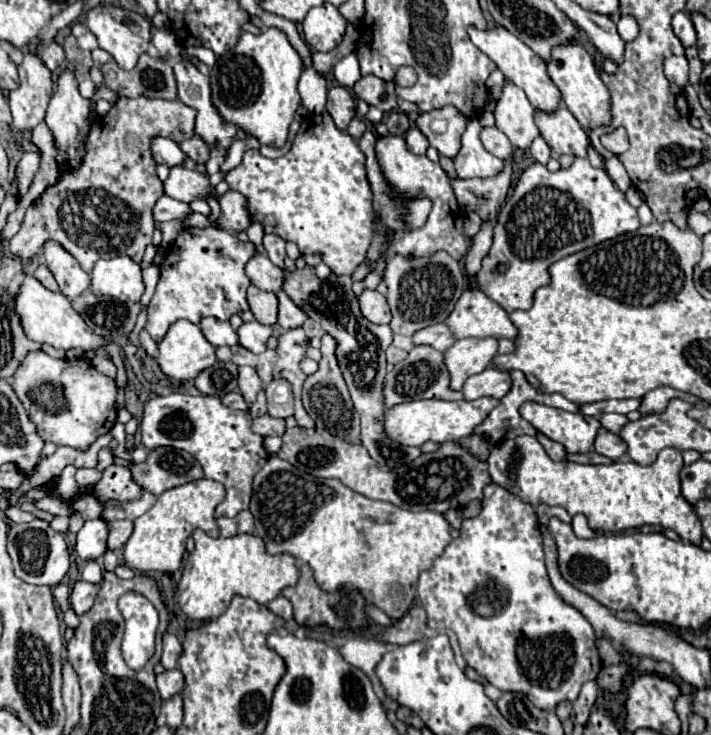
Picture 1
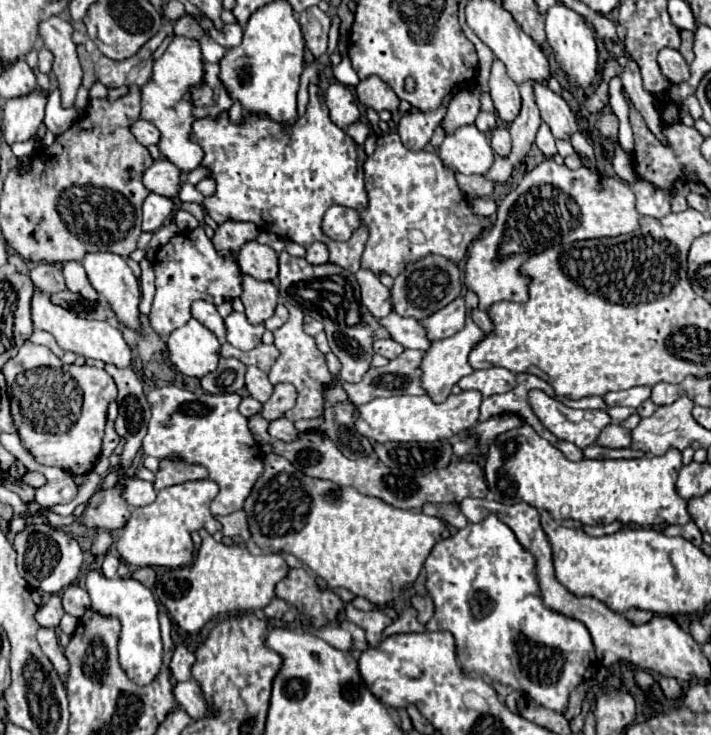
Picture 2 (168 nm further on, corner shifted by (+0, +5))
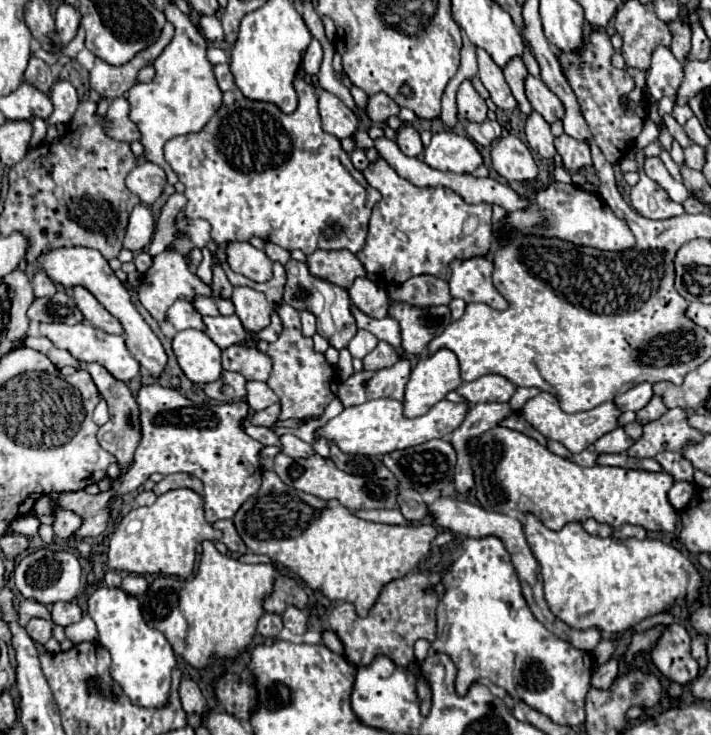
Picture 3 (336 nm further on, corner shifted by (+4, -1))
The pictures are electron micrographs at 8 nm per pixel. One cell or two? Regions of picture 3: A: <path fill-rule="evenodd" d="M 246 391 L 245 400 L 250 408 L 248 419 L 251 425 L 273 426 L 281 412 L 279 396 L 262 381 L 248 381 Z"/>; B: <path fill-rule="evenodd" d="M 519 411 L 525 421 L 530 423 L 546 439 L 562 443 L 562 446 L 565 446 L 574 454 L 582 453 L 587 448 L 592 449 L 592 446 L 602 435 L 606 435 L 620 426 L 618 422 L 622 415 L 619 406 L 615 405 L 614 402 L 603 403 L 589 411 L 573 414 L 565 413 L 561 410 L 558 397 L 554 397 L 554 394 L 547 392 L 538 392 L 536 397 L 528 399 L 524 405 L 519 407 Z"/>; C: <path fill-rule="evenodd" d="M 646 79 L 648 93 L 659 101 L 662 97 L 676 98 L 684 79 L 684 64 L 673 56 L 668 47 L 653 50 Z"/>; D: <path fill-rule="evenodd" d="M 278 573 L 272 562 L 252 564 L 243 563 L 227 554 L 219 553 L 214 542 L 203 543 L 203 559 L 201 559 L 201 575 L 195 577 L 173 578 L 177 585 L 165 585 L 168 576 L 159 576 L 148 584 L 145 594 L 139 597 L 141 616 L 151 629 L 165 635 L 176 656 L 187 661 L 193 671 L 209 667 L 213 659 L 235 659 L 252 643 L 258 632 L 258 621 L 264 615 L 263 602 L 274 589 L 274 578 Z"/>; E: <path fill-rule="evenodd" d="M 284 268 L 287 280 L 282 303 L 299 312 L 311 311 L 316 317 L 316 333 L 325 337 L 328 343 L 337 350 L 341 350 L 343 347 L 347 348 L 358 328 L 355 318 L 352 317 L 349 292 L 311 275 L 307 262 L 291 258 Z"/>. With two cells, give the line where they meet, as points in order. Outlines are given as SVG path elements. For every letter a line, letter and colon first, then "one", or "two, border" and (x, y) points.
A: two, border (279, 402), (277, 401), (261, 410), (250, 413)
B: one
C: one
D: one
E: one

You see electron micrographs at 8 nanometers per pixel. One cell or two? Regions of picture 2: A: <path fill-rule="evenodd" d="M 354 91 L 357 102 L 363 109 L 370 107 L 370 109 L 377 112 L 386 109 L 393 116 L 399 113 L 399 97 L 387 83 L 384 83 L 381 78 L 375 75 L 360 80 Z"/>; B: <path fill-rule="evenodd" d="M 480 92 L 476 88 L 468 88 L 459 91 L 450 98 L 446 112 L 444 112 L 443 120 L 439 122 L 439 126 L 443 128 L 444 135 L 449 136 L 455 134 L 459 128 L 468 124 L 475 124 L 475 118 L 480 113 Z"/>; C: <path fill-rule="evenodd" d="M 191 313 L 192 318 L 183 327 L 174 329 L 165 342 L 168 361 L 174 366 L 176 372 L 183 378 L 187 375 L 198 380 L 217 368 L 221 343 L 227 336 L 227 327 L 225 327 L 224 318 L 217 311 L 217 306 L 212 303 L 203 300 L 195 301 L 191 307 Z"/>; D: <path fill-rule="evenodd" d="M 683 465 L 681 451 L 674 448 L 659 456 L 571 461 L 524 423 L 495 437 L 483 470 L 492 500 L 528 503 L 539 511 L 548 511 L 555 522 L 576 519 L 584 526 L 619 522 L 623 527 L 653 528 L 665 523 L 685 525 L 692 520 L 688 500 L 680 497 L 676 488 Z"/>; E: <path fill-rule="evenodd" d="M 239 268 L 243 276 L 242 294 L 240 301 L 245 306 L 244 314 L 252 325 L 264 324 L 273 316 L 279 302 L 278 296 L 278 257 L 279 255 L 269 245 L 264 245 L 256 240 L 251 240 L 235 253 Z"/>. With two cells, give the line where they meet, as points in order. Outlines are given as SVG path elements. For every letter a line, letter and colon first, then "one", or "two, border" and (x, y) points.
A: one
B: one
C: two, border (192, 318), (196, 318), (206, 326), (221, 342)
D: one
E: two, border (244, 275), (250, 274), (258, 280), (276, 283)

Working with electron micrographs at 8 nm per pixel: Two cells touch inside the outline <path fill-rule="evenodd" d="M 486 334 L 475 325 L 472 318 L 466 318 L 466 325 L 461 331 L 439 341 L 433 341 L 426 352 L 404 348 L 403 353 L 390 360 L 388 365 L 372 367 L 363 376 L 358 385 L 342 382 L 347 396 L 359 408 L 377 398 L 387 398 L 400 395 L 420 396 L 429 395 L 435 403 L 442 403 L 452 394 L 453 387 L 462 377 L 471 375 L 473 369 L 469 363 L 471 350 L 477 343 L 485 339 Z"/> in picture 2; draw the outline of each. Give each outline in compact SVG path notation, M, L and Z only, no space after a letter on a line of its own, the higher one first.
M467 317L466 325L461 331L452 335L452 337L431 343L431 347L425 352L422 362L422 385L431 400L435 403L442 403L442 401L445 401L452 394L453 387L458 384L462 377L473 373L473 369L469 363L469 355L473 347L483 341L485 336L486 334L475 325L472 318Z
M404 348L403 353L396 357L396 359L390 360L388 365L381 367L372 367L370 371L367 371L363 376L362 382L358 385L352 385L350 383L342 382L347 396L359 408L360 405L365 405L377 398L387 398L400 395L407 396L420 396L427 395L422 385L422 362L425 357L425 352L416 349Z

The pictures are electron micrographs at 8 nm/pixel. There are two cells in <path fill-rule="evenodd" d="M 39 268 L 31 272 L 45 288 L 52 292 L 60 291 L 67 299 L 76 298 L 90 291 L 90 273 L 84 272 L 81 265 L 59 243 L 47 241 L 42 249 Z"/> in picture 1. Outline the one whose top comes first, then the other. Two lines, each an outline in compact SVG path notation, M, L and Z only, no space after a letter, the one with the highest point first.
M47 241L43 246L40 260L51 270L60 292L67 299L76 298L76 296L90 291L90 273L84 272L79 262L59 243Z
M39 262L39 268L35 271L32 270L31 274L34 278L39 280L45 288L52 290L52 292L60 291L53 273L49 270L49 268L47 268L47 266L45 266L45 263Z

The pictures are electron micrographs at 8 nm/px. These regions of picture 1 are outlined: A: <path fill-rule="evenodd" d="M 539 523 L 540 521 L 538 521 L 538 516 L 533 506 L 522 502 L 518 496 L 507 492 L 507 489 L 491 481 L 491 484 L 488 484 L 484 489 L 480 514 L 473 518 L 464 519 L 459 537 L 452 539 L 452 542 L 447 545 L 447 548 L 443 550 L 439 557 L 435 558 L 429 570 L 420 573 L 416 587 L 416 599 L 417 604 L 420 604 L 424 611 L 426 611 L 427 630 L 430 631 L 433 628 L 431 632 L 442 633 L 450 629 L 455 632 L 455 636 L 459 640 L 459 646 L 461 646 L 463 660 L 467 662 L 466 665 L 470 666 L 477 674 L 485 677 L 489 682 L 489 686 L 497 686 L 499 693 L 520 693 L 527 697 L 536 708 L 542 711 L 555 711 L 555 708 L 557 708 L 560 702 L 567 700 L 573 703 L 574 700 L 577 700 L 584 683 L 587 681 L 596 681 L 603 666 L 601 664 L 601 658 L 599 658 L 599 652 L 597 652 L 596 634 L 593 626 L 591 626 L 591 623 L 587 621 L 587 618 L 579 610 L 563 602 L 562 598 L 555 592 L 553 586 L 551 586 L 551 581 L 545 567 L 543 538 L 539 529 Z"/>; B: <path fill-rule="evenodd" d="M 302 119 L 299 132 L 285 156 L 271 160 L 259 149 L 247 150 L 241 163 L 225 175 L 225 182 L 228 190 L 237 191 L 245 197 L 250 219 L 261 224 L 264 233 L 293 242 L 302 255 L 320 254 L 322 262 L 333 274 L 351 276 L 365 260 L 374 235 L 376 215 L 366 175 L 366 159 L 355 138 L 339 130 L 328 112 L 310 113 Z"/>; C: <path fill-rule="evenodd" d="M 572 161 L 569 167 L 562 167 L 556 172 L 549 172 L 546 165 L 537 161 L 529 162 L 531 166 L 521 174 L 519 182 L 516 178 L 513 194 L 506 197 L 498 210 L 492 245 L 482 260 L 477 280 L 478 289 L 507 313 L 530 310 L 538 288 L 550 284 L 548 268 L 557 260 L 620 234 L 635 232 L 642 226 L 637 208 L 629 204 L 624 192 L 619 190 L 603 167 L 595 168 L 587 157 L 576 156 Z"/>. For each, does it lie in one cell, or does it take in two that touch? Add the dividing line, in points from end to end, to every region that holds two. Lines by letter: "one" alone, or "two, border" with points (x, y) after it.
A: one
B: one
C: one

